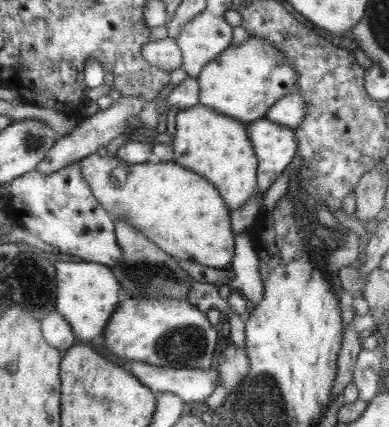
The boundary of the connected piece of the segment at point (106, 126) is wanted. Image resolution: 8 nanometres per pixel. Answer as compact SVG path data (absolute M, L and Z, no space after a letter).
M120 96L108 108L83 117L81 123L78 126L75 125L67 135L57 137L55 144L46 152L46 156L39 162L35 171L44 175L54 173L69 165L71 161L79 161L88 154L102 152L110 140L129 130L127 118L138 115L144 106L145 102L139 97Z

